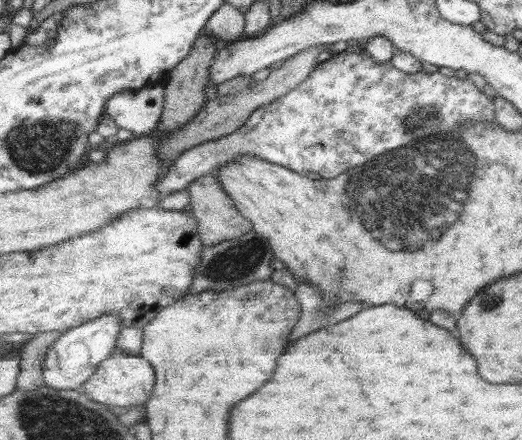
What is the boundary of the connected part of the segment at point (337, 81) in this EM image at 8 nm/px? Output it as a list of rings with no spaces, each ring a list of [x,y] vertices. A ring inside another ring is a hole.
[[[344,50],[333,54],[327,61],[318,63],[315,71],[295,89],[266,107],[260,107],[239,131],[192,147],[182,153],[170,171],[162,177],[158,189],[162,197],[176,191],[189,192],[190,185],[196,179],[215,176],[220,167],[244,155],[266,159],[275,165],[292,169],[295,173],[306,174],[308,171],[318,173],[322,178],[331,179],[348,169],[371,162],[380,155],[405,147],[418,139],[456,131],[462,121],[470,123],[493,121],[496,119],[494,109],[494,101],[470,80],[445,76],[439,71],[427,73],[422,69],[417,73],[403,73],[391,63],[373,63],[365,51],[355,53]]]

